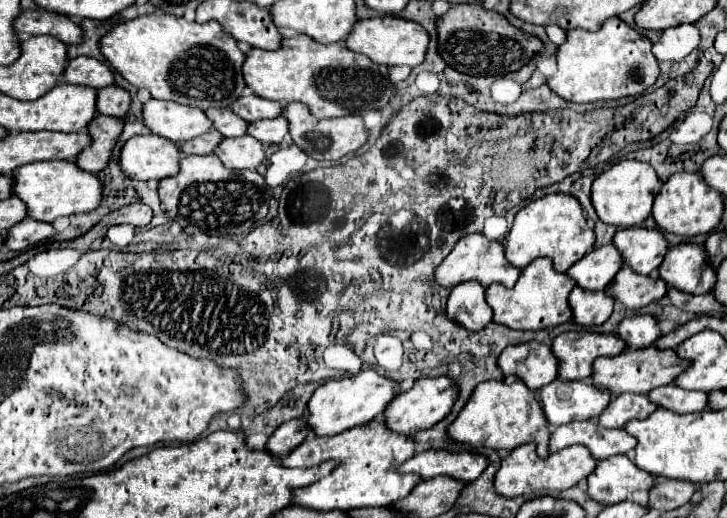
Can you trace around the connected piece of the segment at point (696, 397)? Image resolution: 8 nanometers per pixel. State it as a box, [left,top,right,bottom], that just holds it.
[647,383,707,415]

